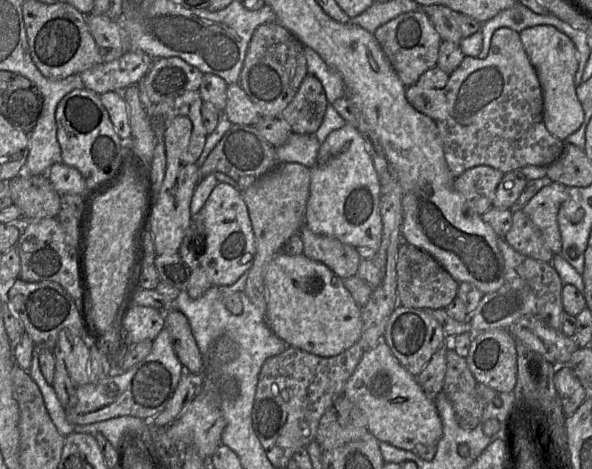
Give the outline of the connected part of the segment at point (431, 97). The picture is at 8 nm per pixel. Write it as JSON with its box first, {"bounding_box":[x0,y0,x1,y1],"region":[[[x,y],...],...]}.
{"bounding_box":[405,27,565,178],"region":[[[501,27],[495,30],[492,35],[488,55],[485,59],[465,56],[459,67],[449,75],[447,84],[442,89],[433,87],[418,86],[417,84],[406,87],[405,95],[407,101],[420,113],[430,117],[436,124],[438,134],[442,143],[444,158],[447,167],[454,178],[460,176],[466,170],[476,166],[490,166],[506,174],[512,171],[520,171],[526,166],[549,166],[561,155],[565,142],[553,136],[546,128],[543,117],[543,96],[540,83],[519,37],[519,33]]]}

